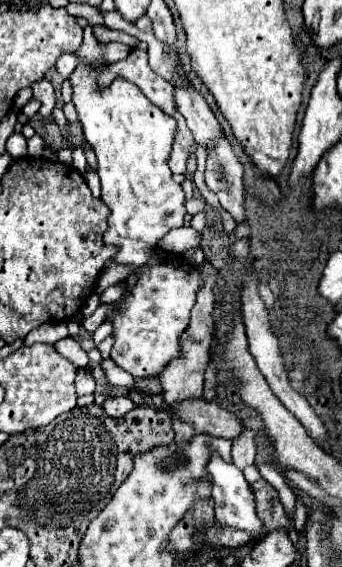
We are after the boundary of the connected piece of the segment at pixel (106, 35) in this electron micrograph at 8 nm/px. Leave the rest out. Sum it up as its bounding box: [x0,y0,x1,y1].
[92,25,139,48]

